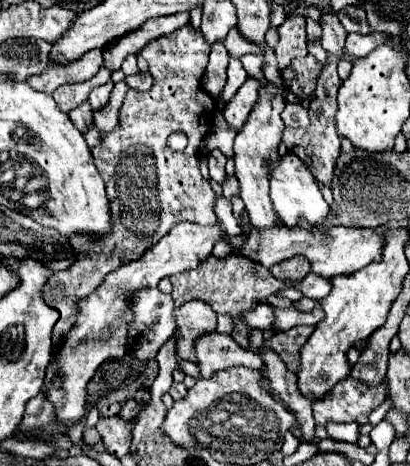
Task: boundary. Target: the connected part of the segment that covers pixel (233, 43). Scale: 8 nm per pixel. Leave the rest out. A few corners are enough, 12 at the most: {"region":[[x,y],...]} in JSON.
{"region":[[238,29],[230,31],[224,41],[228,55],[242,55],[263,52],[261,48],[242,39]]}

